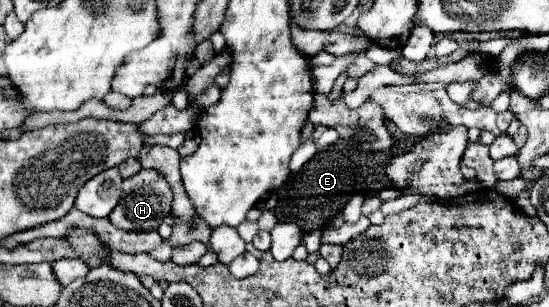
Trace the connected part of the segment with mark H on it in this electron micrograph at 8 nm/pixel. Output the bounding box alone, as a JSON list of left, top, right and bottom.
[108,169,172,233]

